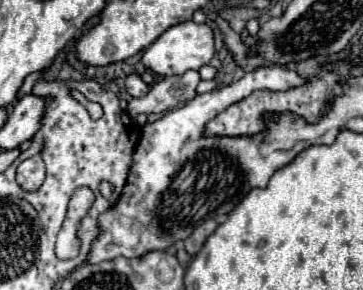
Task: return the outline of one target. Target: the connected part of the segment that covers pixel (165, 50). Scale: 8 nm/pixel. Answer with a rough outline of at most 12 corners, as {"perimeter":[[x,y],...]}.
{"perimeter":[[178,23],[142,55],[162,75],[182,75],[214,57],[208,23]]}

